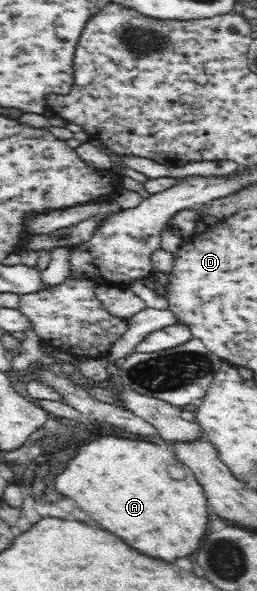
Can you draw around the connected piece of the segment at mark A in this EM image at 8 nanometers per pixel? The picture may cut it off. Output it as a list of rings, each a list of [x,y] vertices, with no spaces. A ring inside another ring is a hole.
[[[108,432],[96,436],[90,442],[82,440],[82,444],[78,444],[76,456],[72,460],[68,458],[66,468],[56,476],[55,484],[58,492],[64,497],[74,498],[80,504],[80,508],[86,510],[86,514],[100,522],[106,530],[114,532],[116,536],[124,538],[130,546],[154,558],[164,558],[170,562],[174,558],[192,554],[200,546],[208,528],[206,496],[191,468],[180,463],[167,446],[158,443]],[[174,466],[184,470],[182,478],[174,478],[170,474],[170,468]]]

